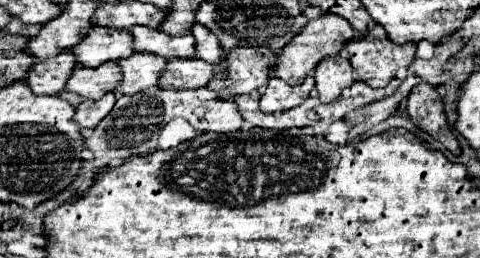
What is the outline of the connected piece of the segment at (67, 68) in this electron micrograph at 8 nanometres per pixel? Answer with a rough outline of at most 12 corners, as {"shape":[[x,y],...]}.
{"shape":[[62,50],[52,62],[36,64],[26,84],[34,94],[64,90],[78,60]]}

